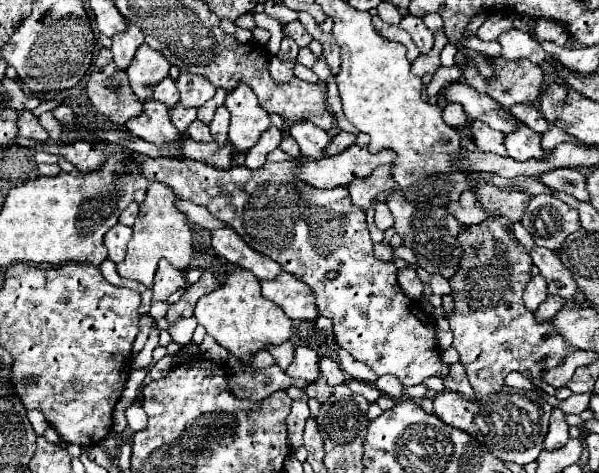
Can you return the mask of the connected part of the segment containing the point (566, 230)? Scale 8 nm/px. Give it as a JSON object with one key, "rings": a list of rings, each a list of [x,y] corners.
{"rings":[[[546,194],[530,196],[520,222],[538,246],[550,250],[558,250],[566,236],[580,230],[580,214],[562,200]]]}

